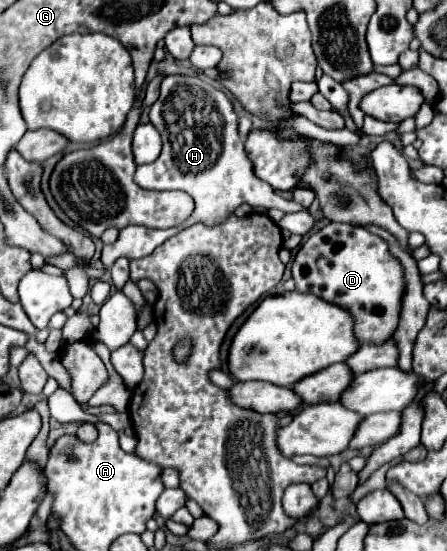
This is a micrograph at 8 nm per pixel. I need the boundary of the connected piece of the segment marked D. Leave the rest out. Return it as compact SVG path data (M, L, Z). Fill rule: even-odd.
M330 222L316 230L298 250L292 262L296 290L314 294L352 314L358 342L384 344L398 330L402 316L402 298L406 292L404 268L390 254L388 242L366 228Z

